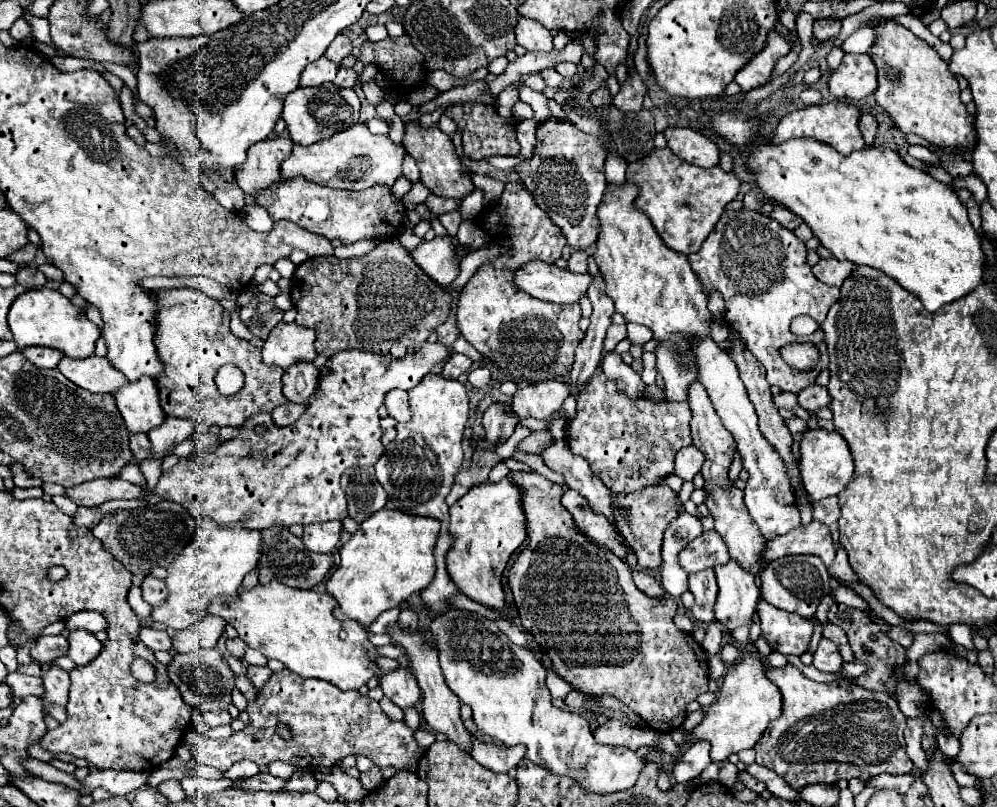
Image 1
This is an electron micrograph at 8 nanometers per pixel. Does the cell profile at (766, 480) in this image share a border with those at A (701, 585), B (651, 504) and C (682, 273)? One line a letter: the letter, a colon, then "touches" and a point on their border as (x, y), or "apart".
A: apart
B: apart
C: touches (693, 354)

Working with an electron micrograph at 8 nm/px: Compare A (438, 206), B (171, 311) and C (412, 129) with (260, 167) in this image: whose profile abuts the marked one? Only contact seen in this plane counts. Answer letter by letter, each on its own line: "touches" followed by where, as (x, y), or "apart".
A: apart
B: apart
C: apart

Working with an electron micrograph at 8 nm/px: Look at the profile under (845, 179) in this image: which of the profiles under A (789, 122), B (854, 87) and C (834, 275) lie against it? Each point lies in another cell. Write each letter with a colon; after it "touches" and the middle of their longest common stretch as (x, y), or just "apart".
A: touches (817, 140)
B: apart
C: touches (844, 260)

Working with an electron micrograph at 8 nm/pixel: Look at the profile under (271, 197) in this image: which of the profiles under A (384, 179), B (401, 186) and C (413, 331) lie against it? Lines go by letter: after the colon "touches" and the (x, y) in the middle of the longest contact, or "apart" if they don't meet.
A: touches (335, 187)
B: touches (393, 195)
C: touches (387, 238)

